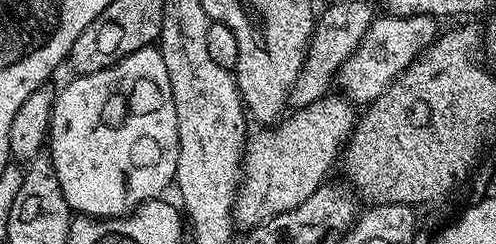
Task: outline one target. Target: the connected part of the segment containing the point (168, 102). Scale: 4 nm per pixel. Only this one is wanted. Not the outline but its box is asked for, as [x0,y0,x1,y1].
[46,46,180,219]

